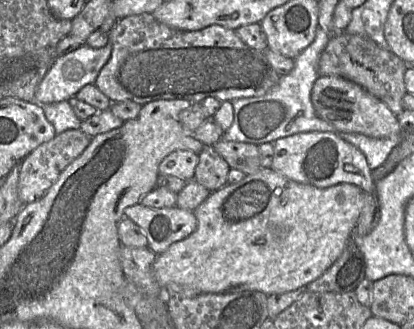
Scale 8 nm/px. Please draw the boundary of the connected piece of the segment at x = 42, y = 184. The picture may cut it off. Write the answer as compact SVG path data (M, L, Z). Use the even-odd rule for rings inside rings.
M69 129L56 134L53 139L40 144L20 162L18 195L23 204L40 197L57 181L63 170L80 156L91 142L89 135L80 129Z

